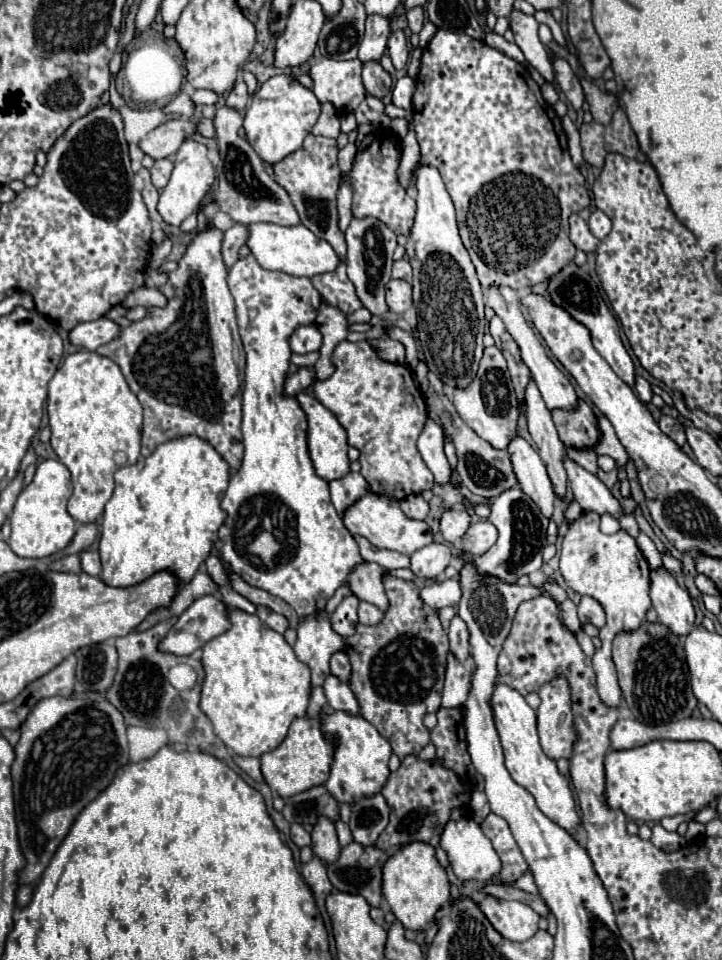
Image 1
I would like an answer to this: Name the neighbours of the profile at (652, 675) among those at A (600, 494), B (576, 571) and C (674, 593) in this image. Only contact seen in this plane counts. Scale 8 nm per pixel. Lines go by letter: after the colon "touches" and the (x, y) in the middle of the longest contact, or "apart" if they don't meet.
A: apart
B: touches (614, 663)
C: touches (669, 630)

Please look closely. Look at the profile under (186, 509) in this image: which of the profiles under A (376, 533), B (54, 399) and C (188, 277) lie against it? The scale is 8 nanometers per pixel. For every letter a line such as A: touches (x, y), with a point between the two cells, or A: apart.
A: apart
B: touches (114, 485)
C: touches (198, 436)

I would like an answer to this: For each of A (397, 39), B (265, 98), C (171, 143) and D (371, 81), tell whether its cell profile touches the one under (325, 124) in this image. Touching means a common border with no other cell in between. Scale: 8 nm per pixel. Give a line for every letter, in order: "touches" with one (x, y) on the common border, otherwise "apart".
A: apart
B: touches (318, 118)
C: apart
D: apart

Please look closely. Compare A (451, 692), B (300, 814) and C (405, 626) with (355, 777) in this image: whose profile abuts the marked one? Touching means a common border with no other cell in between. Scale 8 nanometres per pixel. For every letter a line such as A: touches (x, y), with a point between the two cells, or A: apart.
A: apart
B: touches (331, 794)
C: touches (378, 732)

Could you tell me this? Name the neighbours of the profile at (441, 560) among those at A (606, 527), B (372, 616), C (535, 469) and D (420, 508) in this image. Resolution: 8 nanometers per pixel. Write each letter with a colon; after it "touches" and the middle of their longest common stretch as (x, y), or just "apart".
A: apart
B: apart
C: apart
D: apart

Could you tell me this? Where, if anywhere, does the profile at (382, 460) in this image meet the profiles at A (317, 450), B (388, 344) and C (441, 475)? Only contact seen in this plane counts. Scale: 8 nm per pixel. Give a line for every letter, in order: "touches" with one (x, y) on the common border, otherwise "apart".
A: touches (334, 416)
B: touches (380, 357)
C: touches (420, 453)

